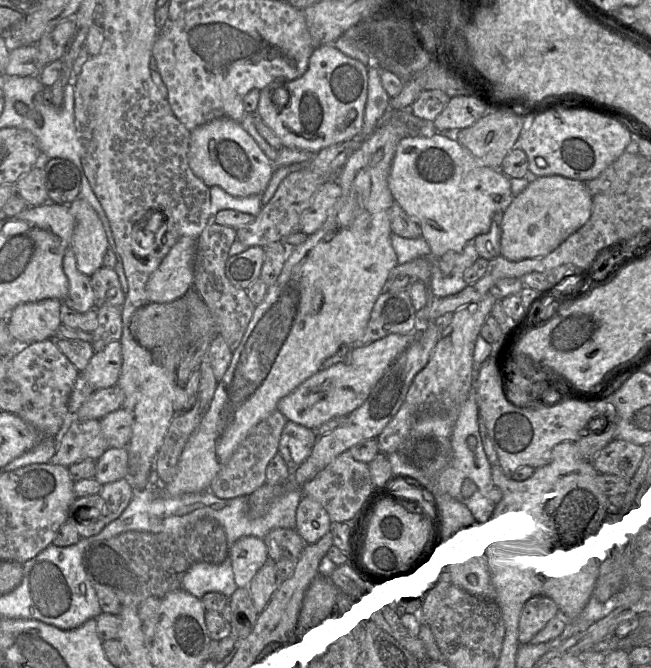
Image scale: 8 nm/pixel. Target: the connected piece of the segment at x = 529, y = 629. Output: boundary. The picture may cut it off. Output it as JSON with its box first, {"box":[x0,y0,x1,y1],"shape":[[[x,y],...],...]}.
{"box":[518,595,558,643],"shape":[[[535,595],[523,605],[518,622],[518,642],[529,643],[533,636],[558,613],[557,604],[546,595]]]}

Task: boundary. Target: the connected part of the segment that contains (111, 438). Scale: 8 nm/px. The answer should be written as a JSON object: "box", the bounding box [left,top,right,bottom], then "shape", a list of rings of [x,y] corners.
{"box":[100,408,134,448],"shape":[[[120,408],[100,419],[100,426],[110,448],[127,447],[131,436],[134,418],[132,414]]]}

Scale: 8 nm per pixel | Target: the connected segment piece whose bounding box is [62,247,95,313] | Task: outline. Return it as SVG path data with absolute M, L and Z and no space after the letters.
M70 247L64 254L62 267L69 281L69 293L62 304L80 313L95 309L94 291L90 277L77 269L76 258Z

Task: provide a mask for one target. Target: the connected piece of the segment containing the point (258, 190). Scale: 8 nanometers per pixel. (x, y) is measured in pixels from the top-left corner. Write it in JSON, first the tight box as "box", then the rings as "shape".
{"box":[188,118,273,197],"shape":[[[218,118],[190,131],[188,164],[209,188],[219,186],[235,197],[262,195],[272,178],[273,163],[255,140],[234,120]]]}

